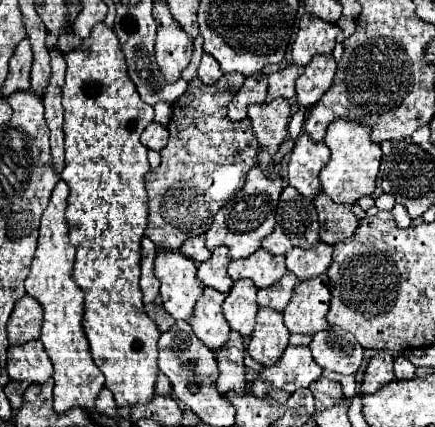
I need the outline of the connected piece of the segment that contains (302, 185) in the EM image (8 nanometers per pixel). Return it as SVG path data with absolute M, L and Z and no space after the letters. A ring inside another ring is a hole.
M306 133L296 139L288 161L288 183L304 197L314 199L320 191L320 169L328 163L330 151L324 143L314 143Z

